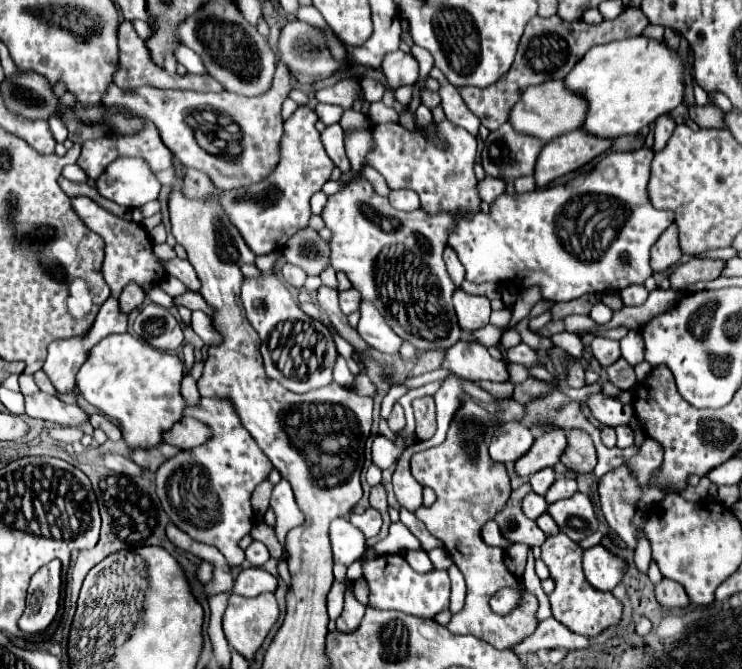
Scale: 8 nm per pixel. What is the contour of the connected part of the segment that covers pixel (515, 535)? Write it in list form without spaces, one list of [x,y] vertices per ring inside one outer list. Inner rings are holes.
[[[529,483],[522,485],[511,493],[509,501],[505,503],[505,507],[501,511],[495,513],[495,523],[499,525],[501,529],[501,535],[511,541],[511,543],[525,543],[529,547],[535,547],[535,545],[541,545],[545,541],[545,535],[541,531],[535,529],[533,521],[525,517],[521,508],[521,496],[527,494],[529,489]]]

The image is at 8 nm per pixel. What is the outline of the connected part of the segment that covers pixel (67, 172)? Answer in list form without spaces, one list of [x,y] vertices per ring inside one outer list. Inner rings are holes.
[[[67,165],[67,167],[63,169],[63,177],[71,179],[71,181],[75,181],[75,183],[85,183],[85,181],[87,181],[87,177],[85,177],[85,173],[83,173],[83,169],[81,169],[79,165]]]

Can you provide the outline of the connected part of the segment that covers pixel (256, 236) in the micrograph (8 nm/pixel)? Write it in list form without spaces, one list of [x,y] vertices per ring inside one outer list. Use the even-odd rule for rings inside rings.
[[[299,107],[293,113],[293,117],[285,123],[285,135],[281,141],[281,161],[275,173],[271,173],[271,177],[267,177],[265,181],[247,189],[235,189],[233,193],[225,193],[217,189],[209,181],[209,177],[203,177],[203,173],[187,169],[185,193],[189,193],[189,197],[209,197],[209,193],[221,193],[221,205],[225,213],[231,217],[231,221],[241,231],[255,255],[281,251],[285,241],[293,233],[309,225],[309,199],[329,181],[331,171],[335,167],[333,161],[329,161],[329,155],[325,153],[319,131],[315,129],[317,119],[319,117],[315,109],[311,107]]]

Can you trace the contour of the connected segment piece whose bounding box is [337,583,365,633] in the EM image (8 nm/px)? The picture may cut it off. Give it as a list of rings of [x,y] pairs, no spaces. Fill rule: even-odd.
[[[349,583],[347,585],[347,593],[345,593],[345,609],[343,609],[341,617],[337,619],[337,631],[341,631],[341,633],[353,633],[361,625],[363,615],[365,615],[365,605],[361,605],[351,595],[351,583]]]

